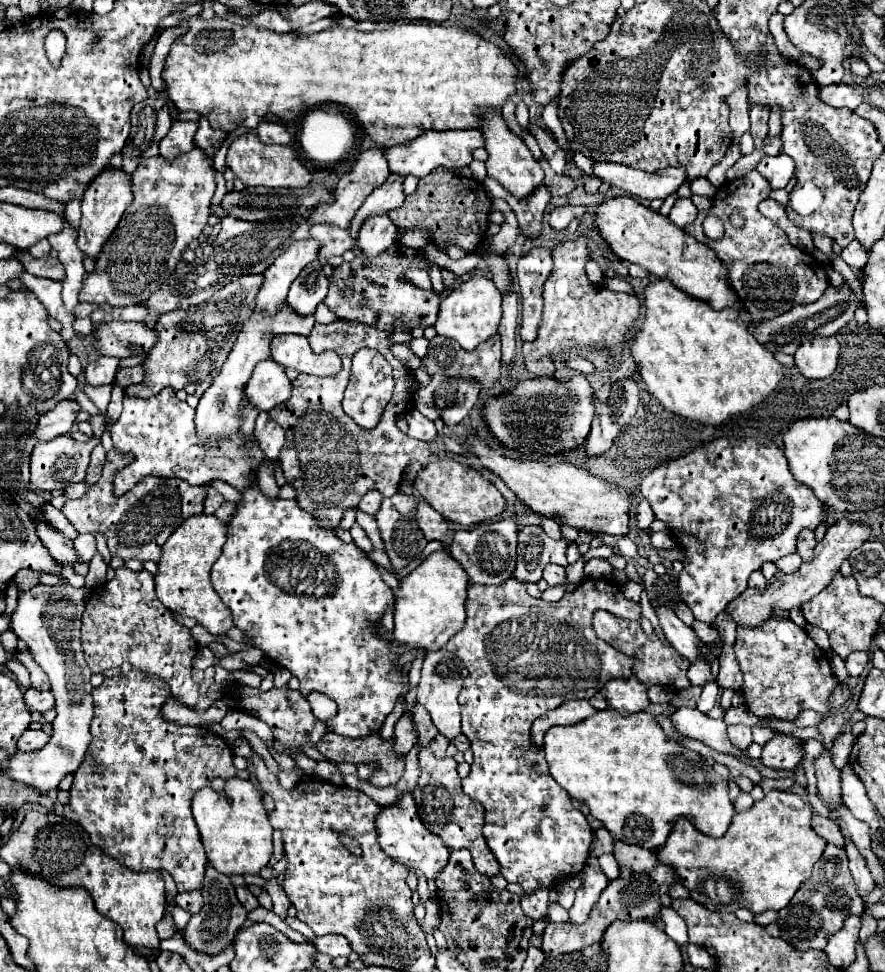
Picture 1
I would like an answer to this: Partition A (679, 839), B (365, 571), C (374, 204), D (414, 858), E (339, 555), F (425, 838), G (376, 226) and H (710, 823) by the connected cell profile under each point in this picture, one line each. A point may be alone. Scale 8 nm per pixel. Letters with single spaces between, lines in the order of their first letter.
A
B E
C
D F
G
H

